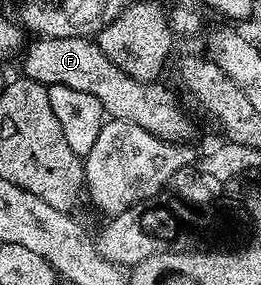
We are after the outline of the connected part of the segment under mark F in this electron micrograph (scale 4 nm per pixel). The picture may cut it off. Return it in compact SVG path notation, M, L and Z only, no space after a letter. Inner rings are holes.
M38 37L33 42L25 48L21 56L21 74L25 78L35 79L36 82L47 85L72 85L72 89L92 93L92 97L96 97L96 101L104 105L110 119L132 121L132 125L140 125L142 129L148 129L156 137L166 139L170 143L190 141L193 137L193 121L182 112L177 97L162 84L162 81L141 83L128 77L128 73L124 73L115 63L108 61L108 57L104 57L93 38Z

